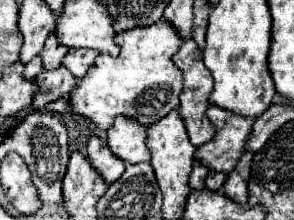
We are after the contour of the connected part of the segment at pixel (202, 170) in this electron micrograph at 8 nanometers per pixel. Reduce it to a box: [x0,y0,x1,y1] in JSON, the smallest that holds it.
[191,163,207,189]

